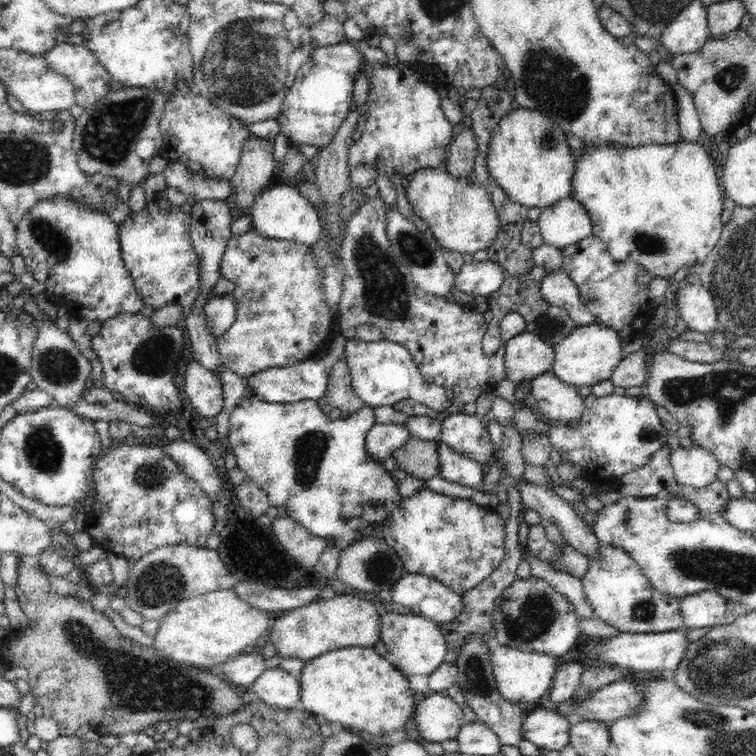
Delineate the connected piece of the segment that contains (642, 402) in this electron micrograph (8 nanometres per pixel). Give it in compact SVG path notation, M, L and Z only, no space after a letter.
M594 393L583 399L583 413L575 423L551 424L545 435L549 438L551 447L558 452L566 452L570 464L578 464L583 470L583 479L596 485L613 484L623 474L634 469L641 469L651 460L651 456L659 452L660 449L668 448L666 439L666 427L660 421L657 406L648 398L648 396L626 396L620 394L609 394L599 397Z

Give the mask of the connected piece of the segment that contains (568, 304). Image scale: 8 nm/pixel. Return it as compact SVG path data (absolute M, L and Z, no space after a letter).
M561 266L556 272L550 272L542 278L540 293L548 302L565 308L578 327L590 326L598 322L582 304L576 283L563 271Z

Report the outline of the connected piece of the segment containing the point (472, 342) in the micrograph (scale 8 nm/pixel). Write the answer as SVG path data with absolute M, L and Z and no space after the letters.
M380 197L366 198L349 215L345 223L344 238L340 244L341 257L344 261L344 286L339 302L340 332L347 339L356 337L356 327L362 324L370 324L381 328L385 339L405 346L417 364L420 374L428 384L438 385L453 390L454 398L446 410L432 410L426 405L416 402L411 398L396 402L393 407L408 416L424 416L443 420L451 414L462 413L468 402L478 400L484 392L493 392L500 380L506 379L504 342L514 338L525 330L526 321L518 312L509 312L510 316L502 318L502 346L492 356L483 351L483 338L489 326L481 312L473 306L459 305L457 302L446 300L426 293L422 287L418 287L413 281L410 269L394 254L387 235L387 208Z

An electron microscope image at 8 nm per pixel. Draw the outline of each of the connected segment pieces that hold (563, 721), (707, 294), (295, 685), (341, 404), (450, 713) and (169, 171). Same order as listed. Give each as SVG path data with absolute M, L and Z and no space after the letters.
M533 707L523 718L523 739L545 750L562 750L571 735L571 718L553 708Z
M700 282L680 285L675 308L689 330L713 334L718 328L718 313L712 293Z
M279 668L262 672L250 689L262 702L280 710L294 709L300 698L300 681Z
M340 356L334 362L327 390L324 395L328 404L331 404L333 408L340 408L344 414L351 415L365 405L352 390L350 371L345 356Z
M432 693L419 702L414 720L420 738L434 744L454 740L464 726L462 707L445 693Z
M168 163L163 172L168 187L199 200L231 201L234 187L232 182L205 178L187 170L182 163Z

